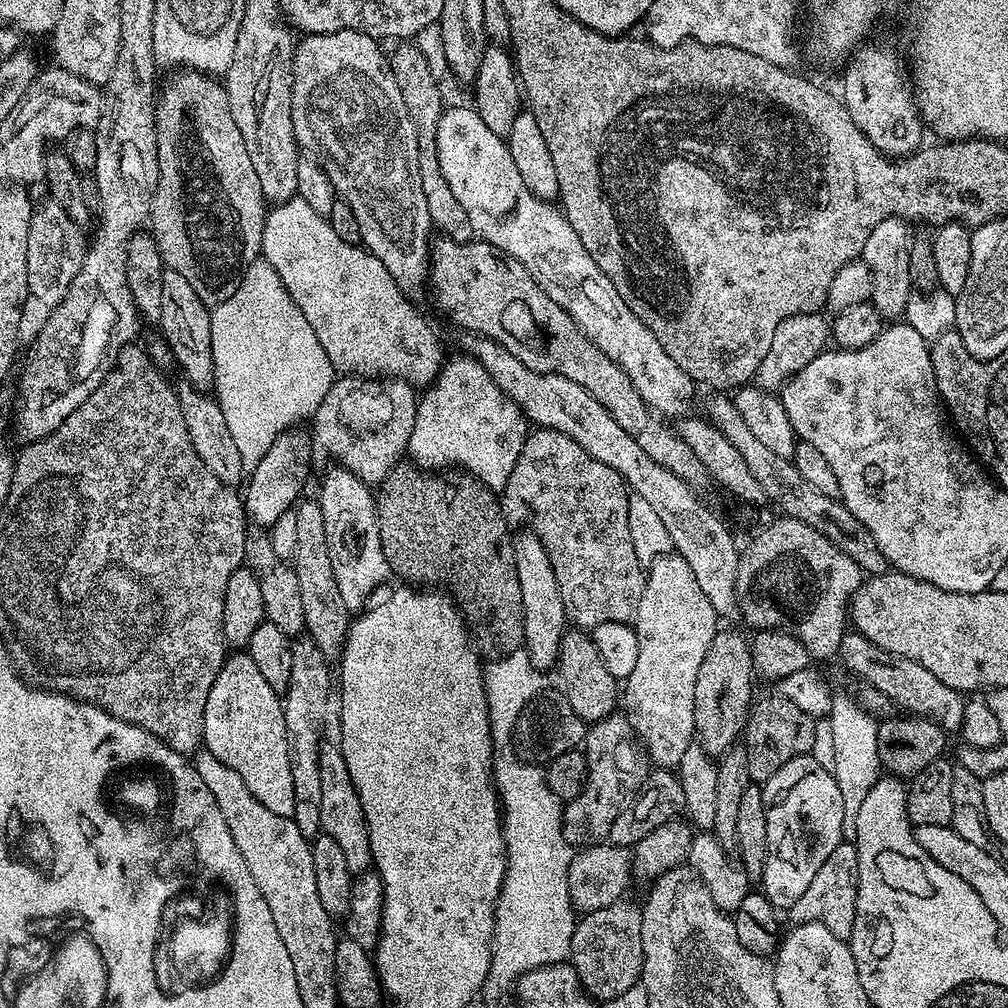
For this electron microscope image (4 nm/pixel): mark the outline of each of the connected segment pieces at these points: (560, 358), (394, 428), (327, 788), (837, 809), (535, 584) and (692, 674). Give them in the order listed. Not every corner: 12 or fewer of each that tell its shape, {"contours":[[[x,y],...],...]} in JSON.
{"contours":[[[479,238],[430,248],[430,296],[465,333],[578,382],[654,462],[694,450],[522,262]],[[341,375],[310,420],[315,459],[379,486],[417,389]],[[321,743],[323,835],[338,842],[352,873],[372,850],[346,758]],[[811,755],[763,781],[762,891],[802,898],[844,840],[842,790]],[[517,531],[523,651],[555,669],[566,617],[546,546]],[[690,562],[650,565],[622,708],[656,768],[694,742],[718,617]]]}

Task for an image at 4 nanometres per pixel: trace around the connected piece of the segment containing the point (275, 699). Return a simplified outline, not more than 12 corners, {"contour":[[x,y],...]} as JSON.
{"contour":[[247,654],[206,698],[203,747],[294,814],[281,693]]}

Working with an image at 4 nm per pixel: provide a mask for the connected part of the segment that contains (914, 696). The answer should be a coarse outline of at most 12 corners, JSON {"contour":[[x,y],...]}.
{"contour":[[845,631],[839,659],[897,709],[959,733],[965,693]]}

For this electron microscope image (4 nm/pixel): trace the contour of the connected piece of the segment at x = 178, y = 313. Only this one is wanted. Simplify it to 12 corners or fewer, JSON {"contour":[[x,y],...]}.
{"contour":[[165,271],[158,328],[183,379],[214,381],[209,305]]}

